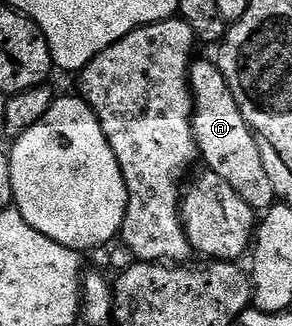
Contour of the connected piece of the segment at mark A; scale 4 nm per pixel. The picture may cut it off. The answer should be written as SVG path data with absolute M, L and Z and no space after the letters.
M195 59L190 65L190 90L194 94L194 137L198 143L201 159L206 160L209 171L220 174L248 206L256 210L271 208L276 203L272 185L268 183L268 174L264 162L260 162L260 150L256 134L248 126L236 98L213 59Z

